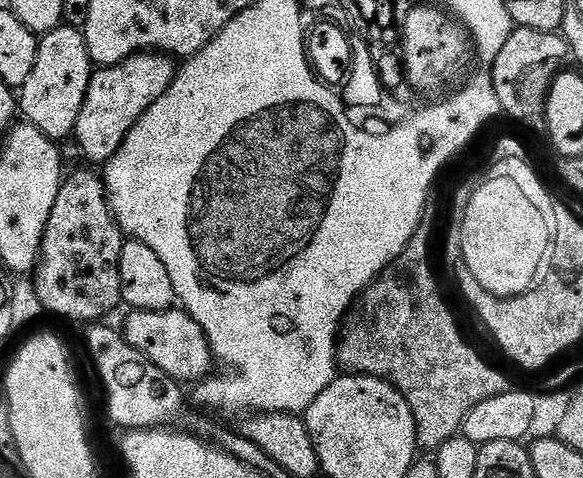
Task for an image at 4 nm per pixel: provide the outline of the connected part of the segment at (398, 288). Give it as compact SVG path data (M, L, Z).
M428 227L417 229L411 242L394 264L390 264L349 309L337 341L337 363L342 373L350 376L374 376L386 380L407 398L411 414L417 423L417 442L422 449L436 450L452 436L461 432L461 423L479 402L510 391L509 380L497 368L492 368L465 341L451 309L445 305L433 268L429 265Z

